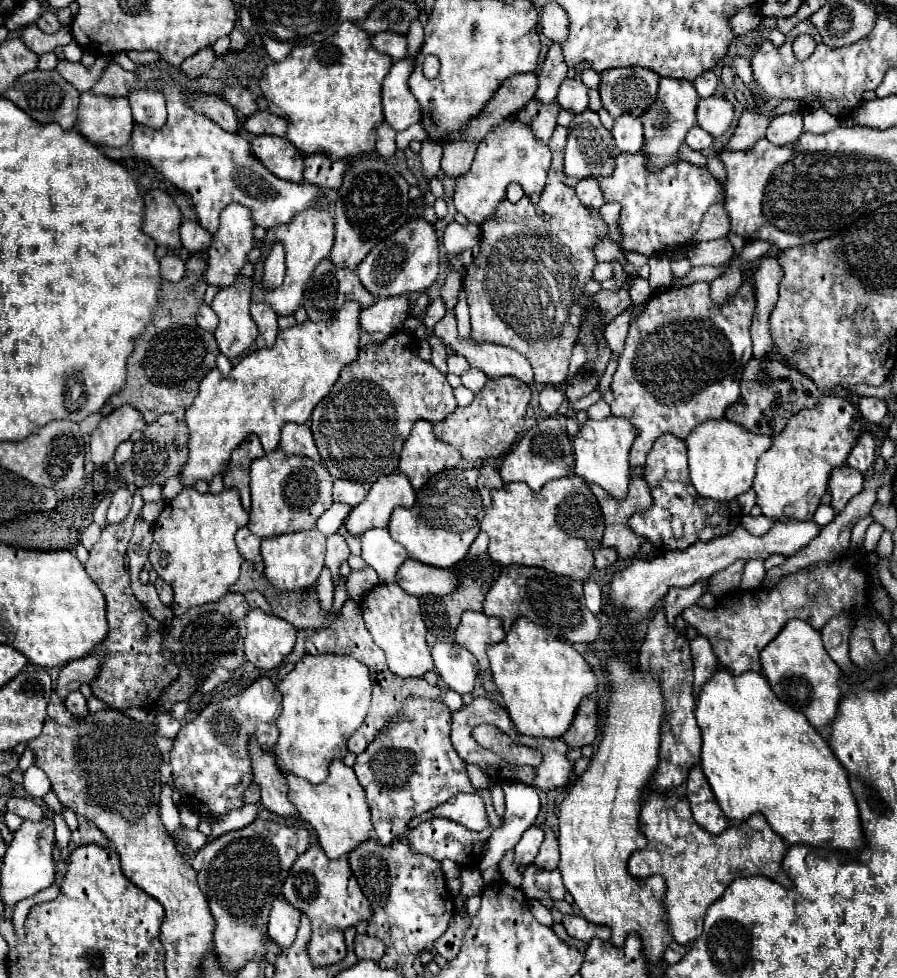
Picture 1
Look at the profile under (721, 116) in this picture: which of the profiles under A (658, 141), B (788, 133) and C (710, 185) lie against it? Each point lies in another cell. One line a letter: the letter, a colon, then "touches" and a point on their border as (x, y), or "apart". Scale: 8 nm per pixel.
A: touches (695, 112)
B: apart
C: apart

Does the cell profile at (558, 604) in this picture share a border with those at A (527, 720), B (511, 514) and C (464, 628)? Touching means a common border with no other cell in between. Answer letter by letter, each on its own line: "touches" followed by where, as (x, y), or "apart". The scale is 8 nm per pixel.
A: touches (542, 627)
B: touches (545, 569)
C: touches (496, 618)

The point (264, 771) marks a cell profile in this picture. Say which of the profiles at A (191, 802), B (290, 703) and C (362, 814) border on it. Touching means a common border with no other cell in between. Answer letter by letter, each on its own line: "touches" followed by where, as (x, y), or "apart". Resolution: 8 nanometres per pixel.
A: touches (251, 758)
B: touches (276, 765)
C: touches (289, 798)

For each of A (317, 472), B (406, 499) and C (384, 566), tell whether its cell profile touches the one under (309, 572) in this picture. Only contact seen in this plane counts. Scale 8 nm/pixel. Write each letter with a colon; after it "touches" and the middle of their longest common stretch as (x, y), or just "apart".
A: touches (289, 533)
B: apart
C: apart

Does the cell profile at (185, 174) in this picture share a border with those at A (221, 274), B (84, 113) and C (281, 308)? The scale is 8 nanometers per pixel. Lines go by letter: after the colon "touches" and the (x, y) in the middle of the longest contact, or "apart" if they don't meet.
A: touches (241, 205)
B: touches (131, 133)
C: touches (299, 212)

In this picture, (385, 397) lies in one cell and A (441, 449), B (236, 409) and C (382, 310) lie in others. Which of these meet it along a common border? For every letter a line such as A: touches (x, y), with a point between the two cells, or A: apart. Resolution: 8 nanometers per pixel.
A: touches (407, 438)
B: touches (334, 383)
C: touches (395, 333)

